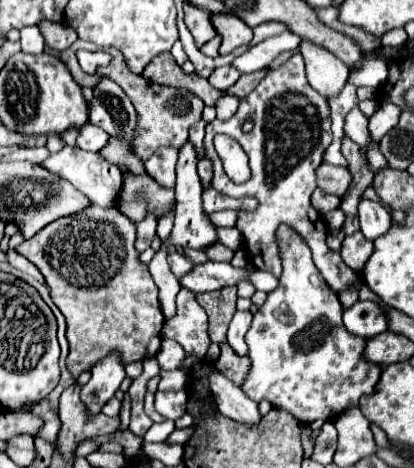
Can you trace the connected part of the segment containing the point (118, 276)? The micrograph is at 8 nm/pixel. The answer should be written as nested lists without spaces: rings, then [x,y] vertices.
[[[92,204],[88,210],[74,216],[54,220],[42,228],[30,240],[24,240],[16,252],[26,256],[46,278],[46,284],[52,288],[50,298],[66,316],[66,338],[70,344],[70,354],[66,358],[68,372],[78,378],[82,372],[90,370],[106,352],[122,352],[122,360],[136,362],[152,358],[160,352],[160,332],[164,328],[164,316],[158,308],[158,288],[148,272],[148,266],[140,260],[140,252],[134,248],[136,242],[136,224],[126,216],[104,210]]]

